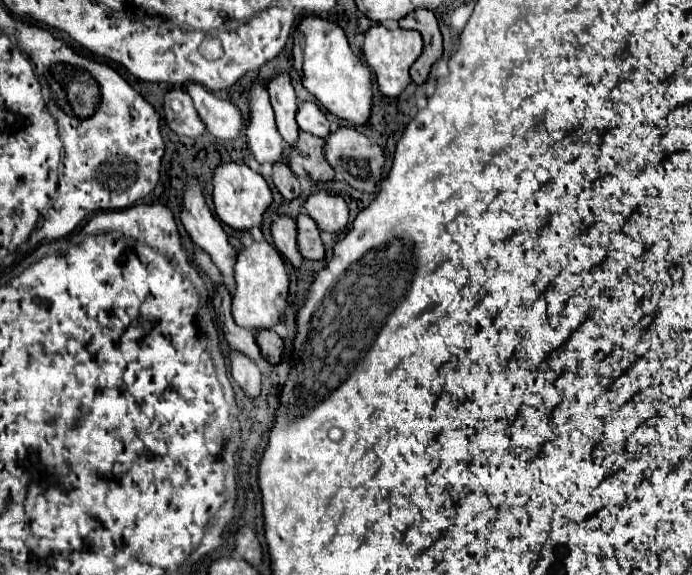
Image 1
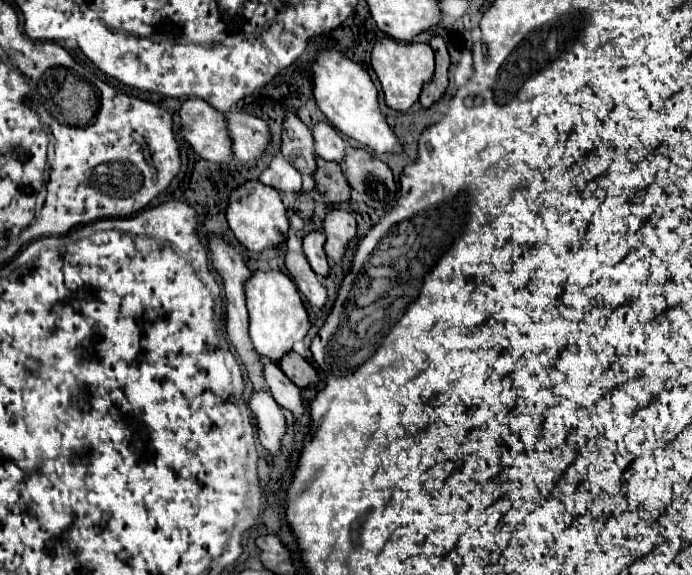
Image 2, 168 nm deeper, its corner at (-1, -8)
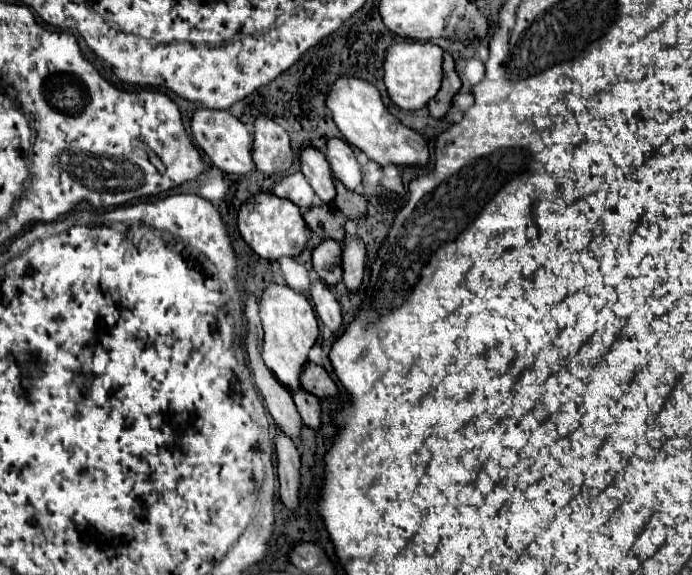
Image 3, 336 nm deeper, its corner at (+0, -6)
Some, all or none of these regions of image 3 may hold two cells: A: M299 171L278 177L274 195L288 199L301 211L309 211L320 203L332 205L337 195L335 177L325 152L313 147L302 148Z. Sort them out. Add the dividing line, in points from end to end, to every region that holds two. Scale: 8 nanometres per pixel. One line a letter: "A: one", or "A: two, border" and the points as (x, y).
A: two, border (300, 169), (310, 185), (318, 201)

